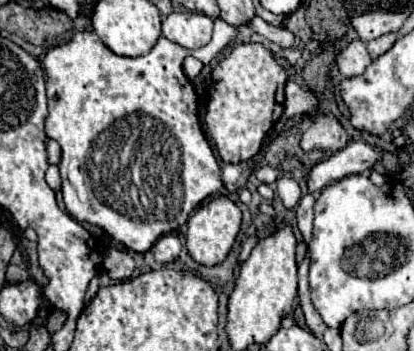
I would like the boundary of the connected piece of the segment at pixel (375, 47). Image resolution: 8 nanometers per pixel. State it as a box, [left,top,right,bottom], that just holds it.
[367,33,397,59]

